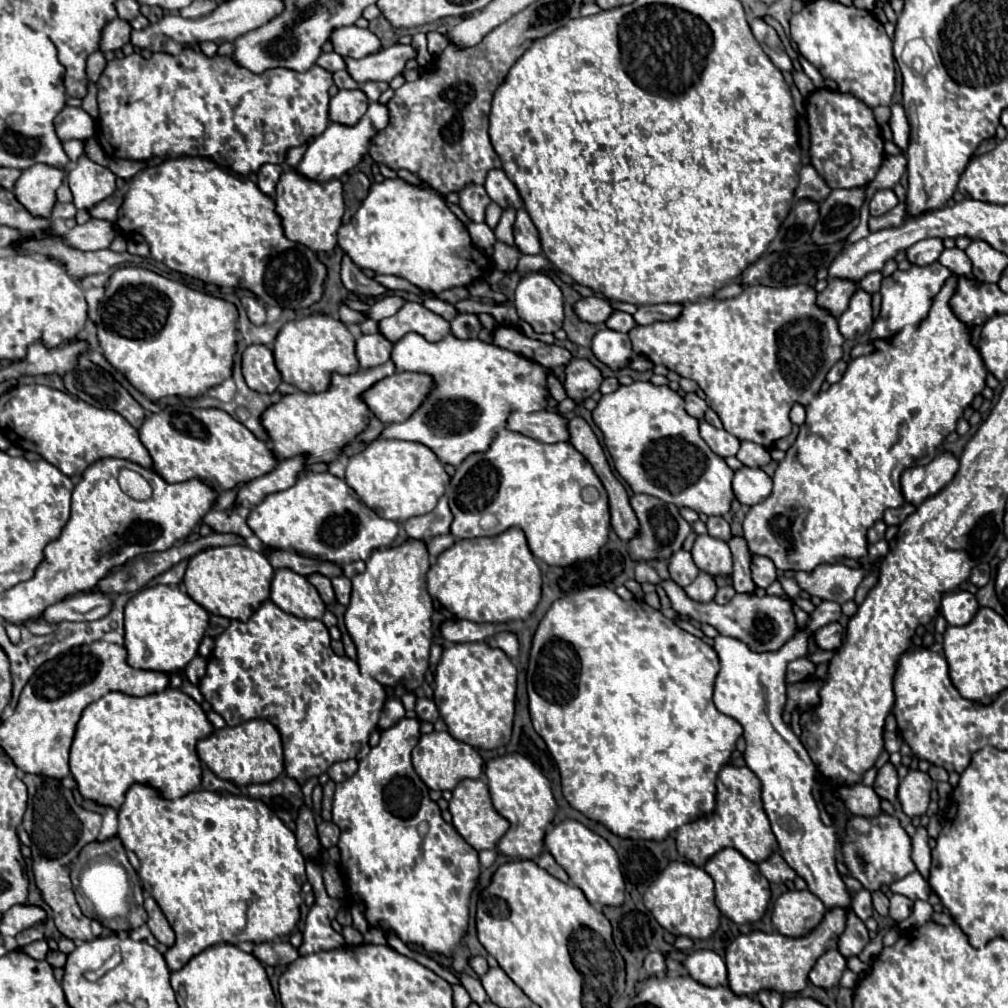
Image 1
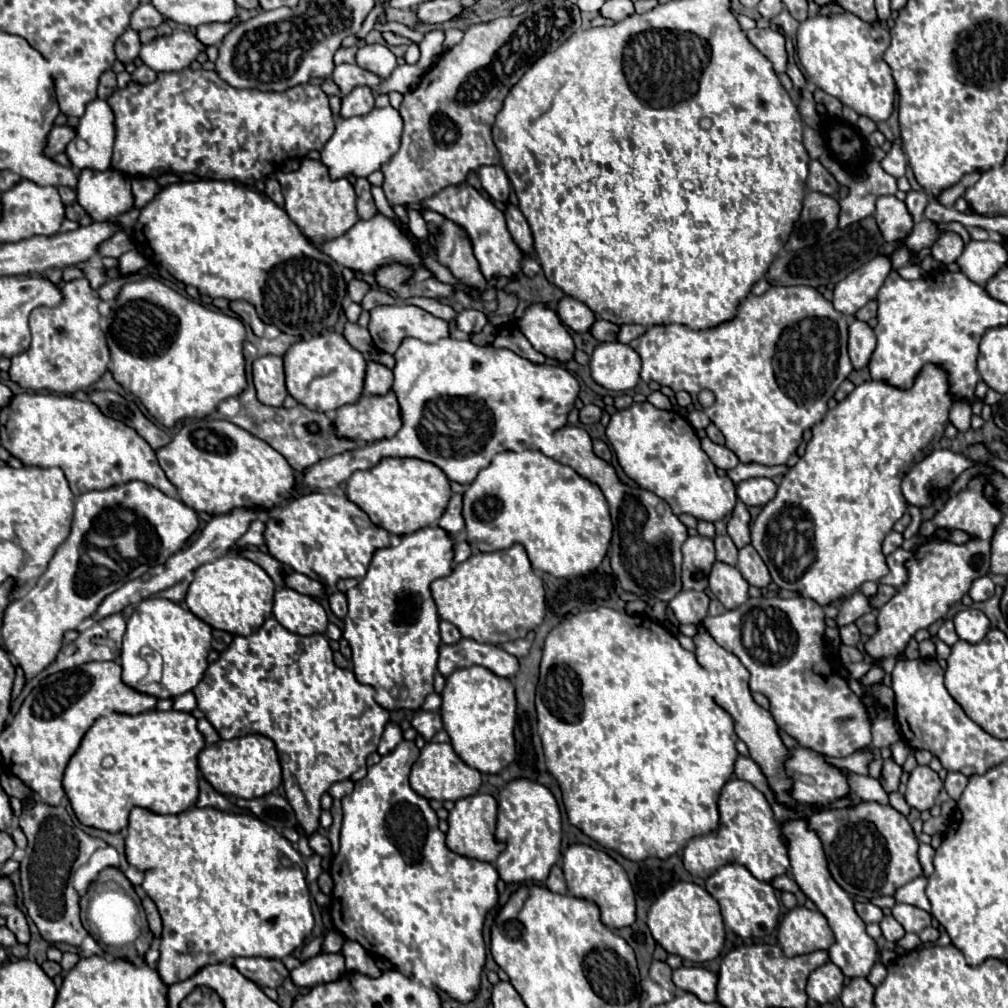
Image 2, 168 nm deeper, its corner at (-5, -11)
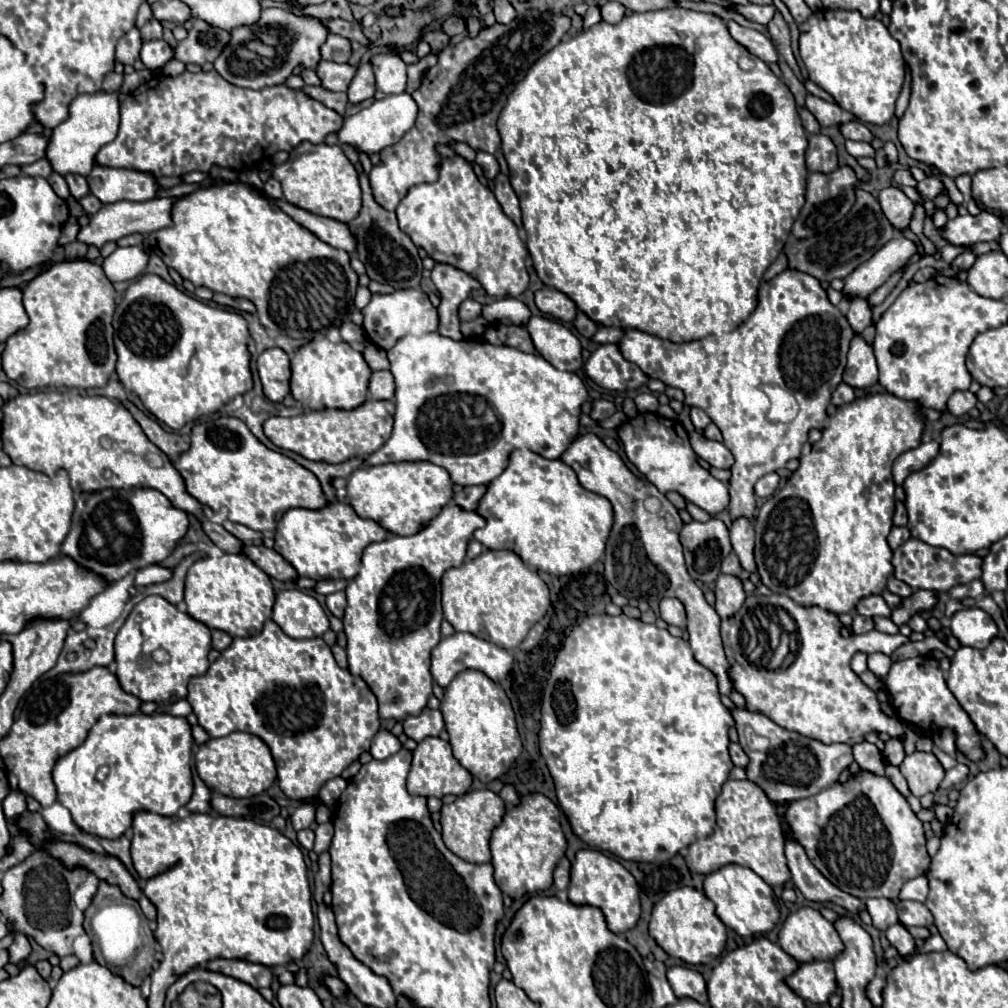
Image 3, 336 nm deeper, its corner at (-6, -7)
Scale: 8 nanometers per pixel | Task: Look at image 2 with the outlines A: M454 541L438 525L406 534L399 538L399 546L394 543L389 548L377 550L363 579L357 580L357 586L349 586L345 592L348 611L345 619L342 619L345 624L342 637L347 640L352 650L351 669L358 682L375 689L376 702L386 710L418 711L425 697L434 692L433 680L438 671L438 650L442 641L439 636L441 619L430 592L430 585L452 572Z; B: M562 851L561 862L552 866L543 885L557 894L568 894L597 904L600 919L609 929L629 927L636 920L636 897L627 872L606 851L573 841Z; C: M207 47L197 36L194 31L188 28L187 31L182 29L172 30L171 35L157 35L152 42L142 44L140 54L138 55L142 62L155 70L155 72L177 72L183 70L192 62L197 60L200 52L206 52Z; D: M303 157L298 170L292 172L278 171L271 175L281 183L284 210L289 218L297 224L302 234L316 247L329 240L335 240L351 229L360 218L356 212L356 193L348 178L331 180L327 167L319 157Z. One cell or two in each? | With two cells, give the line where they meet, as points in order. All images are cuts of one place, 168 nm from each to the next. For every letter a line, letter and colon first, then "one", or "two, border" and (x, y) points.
A: one
B: two, border (561, 862), (561, 870), (569, 892)
C: one
D: one

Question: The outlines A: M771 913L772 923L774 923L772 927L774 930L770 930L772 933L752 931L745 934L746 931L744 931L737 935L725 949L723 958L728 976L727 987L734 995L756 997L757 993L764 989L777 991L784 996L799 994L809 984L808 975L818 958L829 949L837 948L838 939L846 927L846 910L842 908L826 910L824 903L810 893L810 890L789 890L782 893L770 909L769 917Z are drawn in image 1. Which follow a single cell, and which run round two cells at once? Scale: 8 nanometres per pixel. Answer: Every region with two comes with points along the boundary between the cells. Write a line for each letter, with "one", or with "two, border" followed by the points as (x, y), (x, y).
A: two, border (827, 910), (823, 914), (821, 921), (811, 931), (802, 936), (785, 936), (773, 930)

